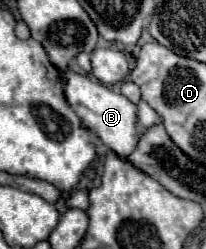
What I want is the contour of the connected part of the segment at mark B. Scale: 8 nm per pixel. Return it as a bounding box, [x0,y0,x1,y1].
[64,72,140,158]

